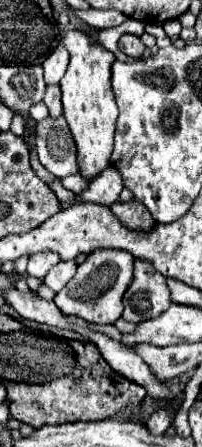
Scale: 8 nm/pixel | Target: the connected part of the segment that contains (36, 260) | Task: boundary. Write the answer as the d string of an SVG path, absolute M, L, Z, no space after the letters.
M49 250L31 254L29 256L29 264L27 264L27 274L43 280L43 276L49 272L49 268L55 266L59 260L61 260L59 254L57 252L49 252Z

